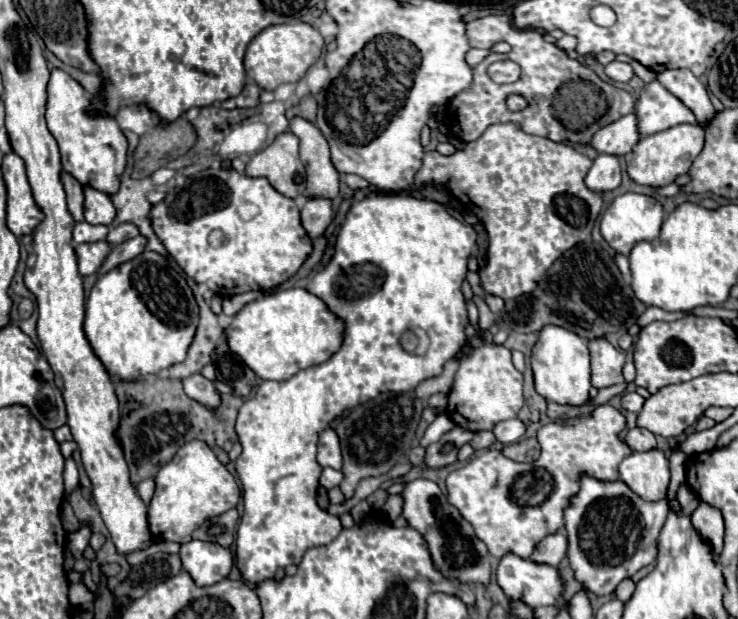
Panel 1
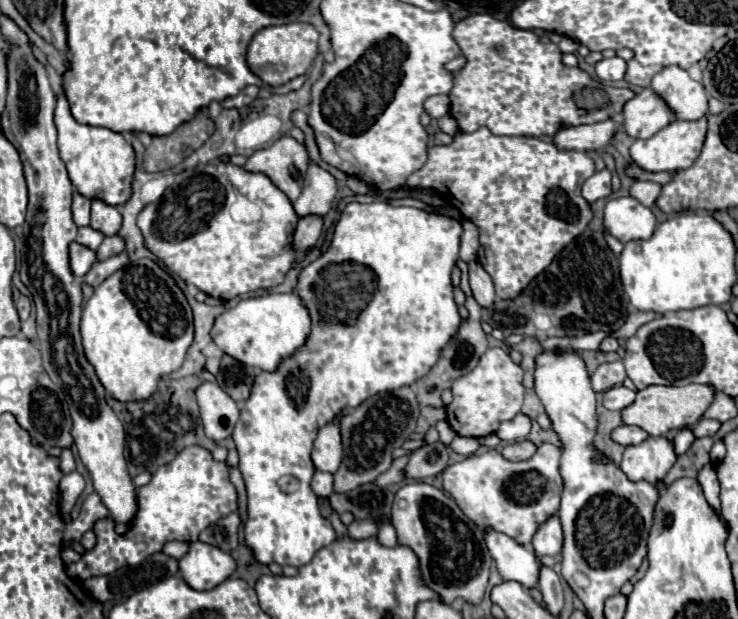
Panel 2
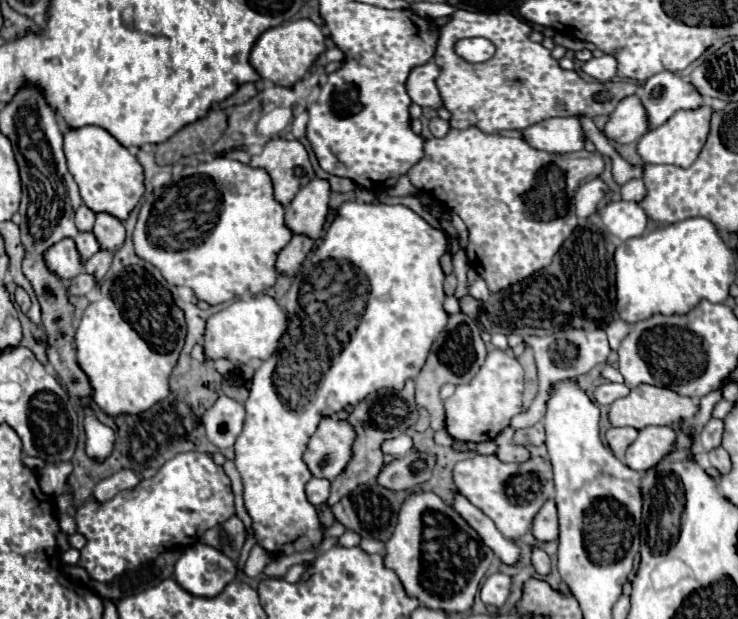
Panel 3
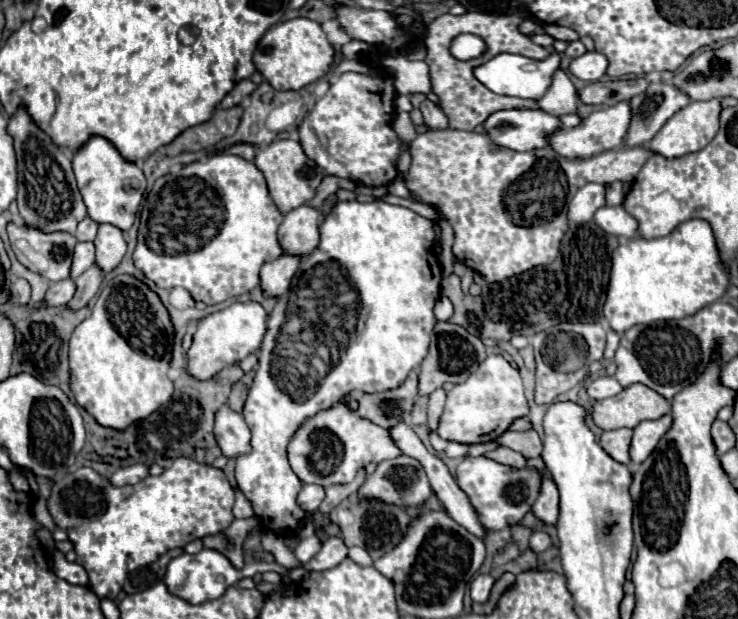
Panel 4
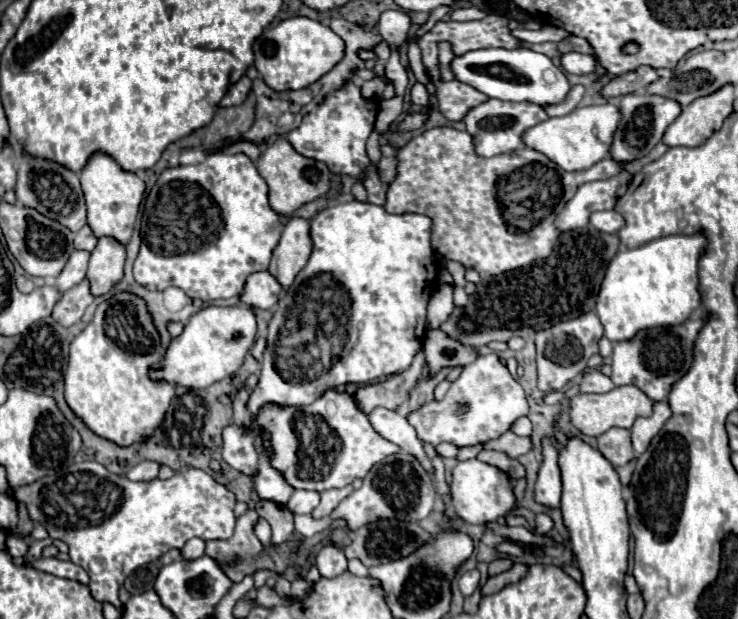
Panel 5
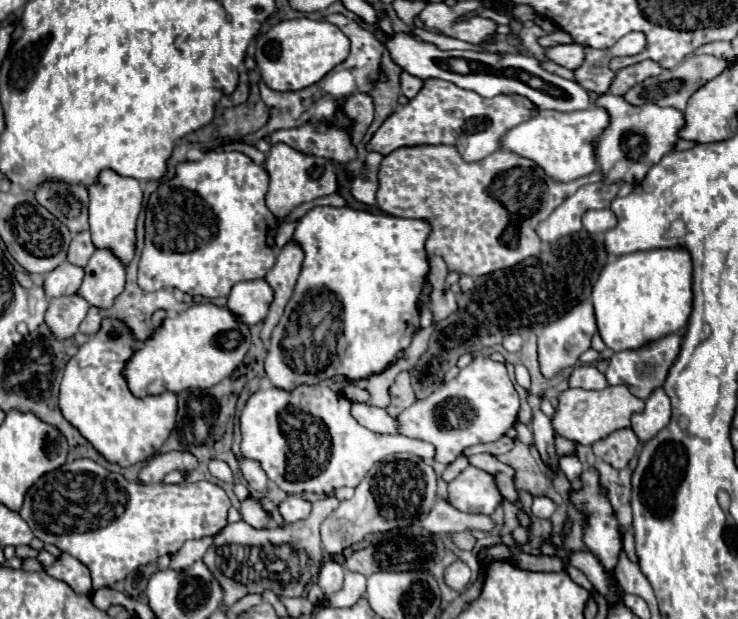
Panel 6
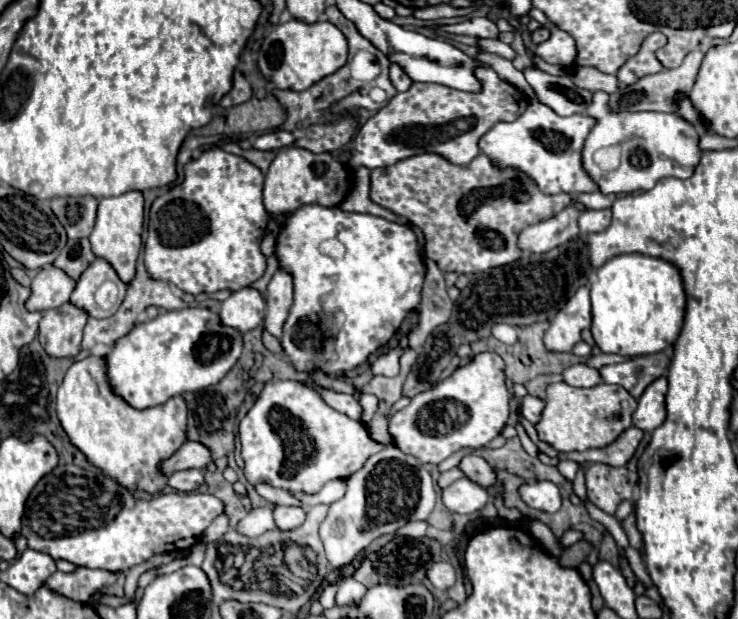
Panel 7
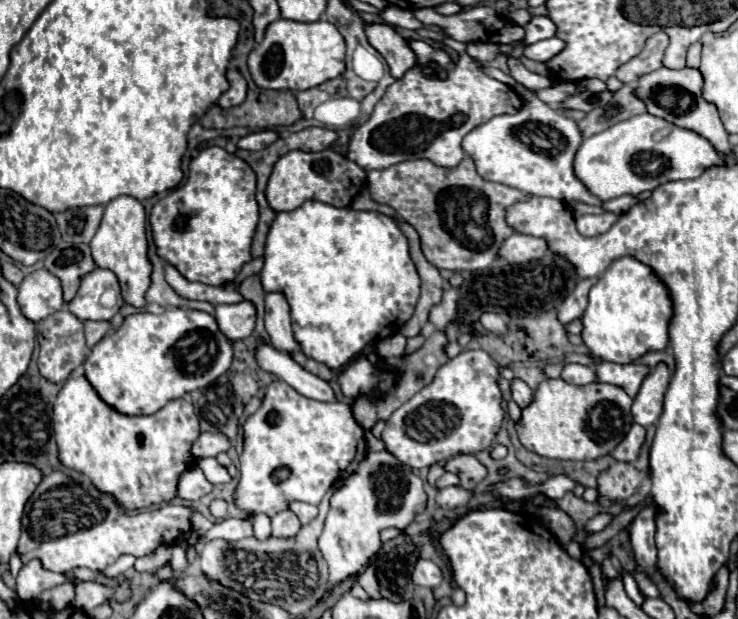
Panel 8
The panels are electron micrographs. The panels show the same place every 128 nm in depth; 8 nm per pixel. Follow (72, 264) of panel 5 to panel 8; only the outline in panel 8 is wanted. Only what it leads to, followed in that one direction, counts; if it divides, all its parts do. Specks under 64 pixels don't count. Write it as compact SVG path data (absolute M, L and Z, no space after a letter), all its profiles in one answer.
M46 268L28 274L18 286L18 304L22 314L32 322L40 322L42 318L62 310L66 302L62 298L60 278L52 276Z

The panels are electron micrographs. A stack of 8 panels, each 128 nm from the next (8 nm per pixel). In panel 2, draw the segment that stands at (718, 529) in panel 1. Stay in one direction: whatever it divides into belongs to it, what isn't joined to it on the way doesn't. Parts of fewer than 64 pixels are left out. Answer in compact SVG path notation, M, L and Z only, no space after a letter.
M706 464L700 474L698 474L698 482L702 486L702 492L704 492L704 498L708 500L710 508L714 512L720 510L720 500L718 500L718 494L720 494L720 484L718 484L718 478L716 478L716 472L714 472L714 466L712 464Z

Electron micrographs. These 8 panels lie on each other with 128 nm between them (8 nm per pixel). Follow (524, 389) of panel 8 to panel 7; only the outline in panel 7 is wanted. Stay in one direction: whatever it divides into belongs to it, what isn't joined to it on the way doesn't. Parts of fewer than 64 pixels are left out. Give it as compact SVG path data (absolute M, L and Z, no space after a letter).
M528 394L526 398L522 398L522 404L520 404L520 406L522 406L524 418L526 418L528 422L536 424L536 420L540 420L540 412L544 410L544 400Z

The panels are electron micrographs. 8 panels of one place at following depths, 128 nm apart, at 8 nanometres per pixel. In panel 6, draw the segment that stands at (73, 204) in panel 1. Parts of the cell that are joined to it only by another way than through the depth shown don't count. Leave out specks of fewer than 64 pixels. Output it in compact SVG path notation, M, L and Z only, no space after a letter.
M78 232L72 238L70 250L68 250L68 260L76 266L86 266L90 256L94 254L94 250L96 250L96 246L90 240L90 232Z

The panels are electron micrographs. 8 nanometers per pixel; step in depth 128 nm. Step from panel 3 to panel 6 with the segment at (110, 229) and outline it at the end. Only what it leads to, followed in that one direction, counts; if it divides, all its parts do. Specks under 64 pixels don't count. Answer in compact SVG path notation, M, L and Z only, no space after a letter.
M100 248L92 254L86 264L86 276L78 290L82 298L86 298L92 306L108 308L114 298L124 290L124 264L114 256L112 250Z

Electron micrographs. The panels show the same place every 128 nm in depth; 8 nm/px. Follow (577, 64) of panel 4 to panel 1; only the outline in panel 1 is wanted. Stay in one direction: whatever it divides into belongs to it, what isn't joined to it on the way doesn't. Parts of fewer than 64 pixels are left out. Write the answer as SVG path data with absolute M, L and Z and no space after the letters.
M614 60L614 62L610 62L606 66L606 74L612 80L616 80L616 82L630 82L634 78L632 66L630 64L624 64L624 62L618 62L618 60Z

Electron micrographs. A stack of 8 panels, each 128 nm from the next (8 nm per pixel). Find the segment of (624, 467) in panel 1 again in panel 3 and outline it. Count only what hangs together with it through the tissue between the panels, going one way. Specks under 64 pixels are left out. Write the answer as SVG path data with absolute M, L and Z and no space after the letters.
M648 426L640 430L636 442L626 450L624 464L636 472L654 468L672 452L676 444L676 432L670 426Z

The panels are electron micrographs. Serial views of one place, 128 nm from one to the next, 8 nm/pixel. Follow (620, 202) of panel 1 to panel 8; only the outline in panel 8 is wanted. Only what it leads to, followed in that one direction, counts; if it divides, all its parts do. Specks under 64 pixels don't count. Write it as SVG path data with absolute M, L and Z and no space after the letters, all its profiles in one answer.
M612 212L586 214L586 216L576 218L576 228L584 236L598 236L598 234L604 234L616 220L618 220L618 216Z

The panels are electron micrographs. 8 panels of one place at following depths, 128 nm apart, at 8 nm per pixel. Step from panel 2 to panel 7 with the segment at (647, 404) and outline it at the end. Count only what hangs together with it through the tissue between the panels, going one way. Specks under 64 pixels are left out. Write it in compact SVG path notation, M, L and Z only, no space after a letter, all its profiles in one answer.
M566 382L548 386L546 408L542 420L536 424L538 436L552 444L558 452L584 452L588 448L604 448L612 444L624 430L632 426L632 412L636 410L636 398L632 398L622 386L598 384L594 388L574 388Z

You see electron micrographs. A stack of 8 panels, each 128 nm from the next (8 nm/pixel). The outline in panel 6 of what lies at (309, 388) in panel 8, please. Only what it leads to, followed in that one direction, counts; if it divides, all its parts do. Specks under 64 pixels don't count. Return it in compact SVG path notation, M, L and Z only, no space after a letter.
M352 402L352 416L372 432L398 434L398 420L392 418L384 408L374 408L368 404Z

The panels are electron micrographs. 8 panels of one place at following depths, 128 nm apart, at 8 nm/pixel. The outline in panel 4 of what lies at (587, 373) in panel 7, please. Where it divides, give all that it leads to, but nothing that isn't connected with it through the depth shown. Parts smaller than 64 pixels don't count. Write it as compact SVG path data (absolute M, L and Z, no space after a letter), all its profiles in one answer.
M598 376L596 380L588 382L588 394L590 398L594 400L604 400L604 398L612 398L616 394L620 394L624 388L618 384L616 378L610 378L610 376Z

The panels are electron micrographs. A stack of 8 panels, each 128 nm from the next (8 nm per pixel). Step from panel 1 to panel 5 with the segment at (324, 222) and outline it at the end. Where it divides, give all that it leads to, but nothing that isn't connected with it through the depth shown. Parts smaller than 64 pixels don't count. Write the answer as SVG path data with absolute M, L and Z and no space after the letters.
M268 270L264 272L254 272L248 276L246 288L242 292L242 302L252 306L252 308L262 308L262 310L272 310L282 294L282 284L272 276Z

